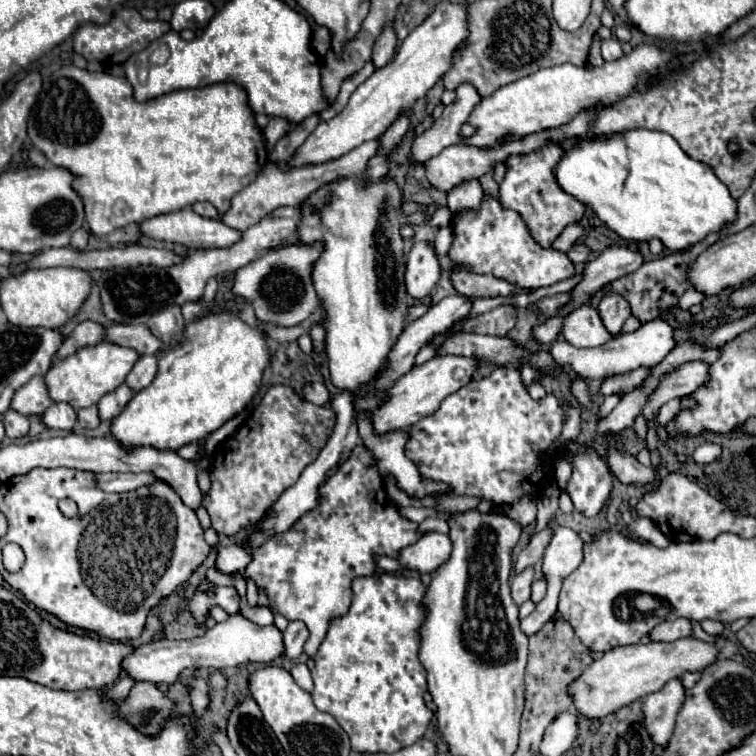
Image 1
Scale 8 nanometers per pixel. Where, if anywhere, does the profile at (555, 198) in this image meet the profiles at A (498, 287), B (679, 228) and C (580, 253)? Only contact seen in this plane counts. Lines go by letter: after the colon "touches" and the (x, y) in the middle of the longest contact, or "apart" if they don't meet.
A: apart
B: touches (562, 188)
C: apart

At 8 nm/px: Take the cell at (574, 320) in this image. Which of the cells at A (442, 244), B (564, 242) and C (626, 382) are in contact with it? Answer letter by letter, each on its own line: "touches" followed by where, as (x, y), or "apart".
A: apart
B: apart
C: apart

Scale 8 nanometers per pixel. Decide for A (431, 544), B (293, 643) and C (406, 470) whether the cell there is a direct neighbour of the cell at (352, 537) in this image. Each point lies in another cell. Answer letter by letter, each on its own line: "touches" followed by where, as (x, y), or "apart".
A: touches (408, 545)
B: touches (306, 628)
C: touches (373, 460)

